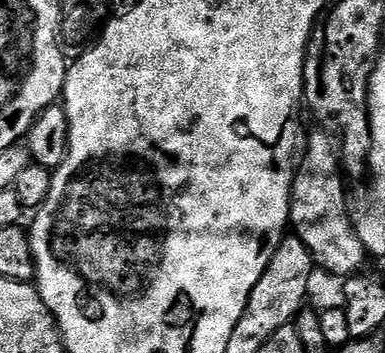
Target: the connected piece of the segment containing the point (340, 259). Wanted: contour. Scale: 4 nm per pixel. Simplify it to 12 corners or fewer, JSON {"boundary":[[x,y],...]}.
{"boundary":[[327,134],[309,136],[288,217],[313,263],[365,269],[346,178]]}

